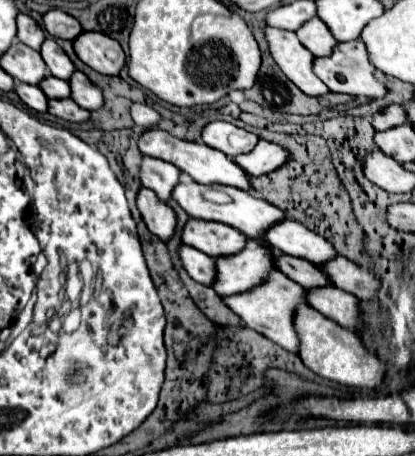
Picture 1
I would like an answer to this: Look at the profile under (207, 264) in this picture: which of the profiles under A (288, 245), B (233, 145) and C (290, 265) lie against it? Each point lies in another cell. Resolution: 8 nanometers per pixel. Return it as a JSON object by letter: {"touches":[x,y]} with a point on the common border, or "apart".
{"A":"apart","B":"apart","C":"apart"}

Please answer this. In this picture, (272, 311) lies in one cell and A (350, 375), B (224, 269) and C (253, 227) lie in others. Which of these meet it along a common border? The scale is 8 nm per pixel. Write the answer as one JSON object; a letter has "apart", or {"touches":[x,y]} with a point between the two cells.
{"A":{"touches":[295,328]},"B":{"touches":[254,287]},"C":"apart"}

